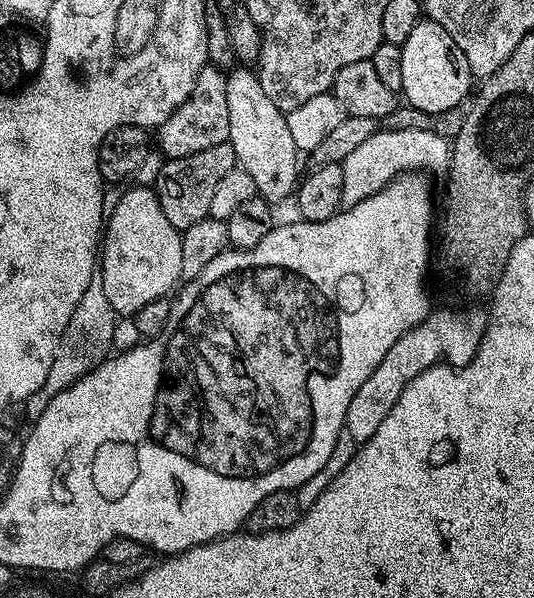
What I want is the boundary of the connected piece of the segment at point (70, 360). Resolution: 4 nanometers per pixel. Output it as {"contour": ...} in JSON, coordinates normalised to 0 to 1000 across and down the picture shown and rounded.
{"contour":[[[180,452],[172,458],[172,472],[165,478],[165,485],[157,485],[157,498],[150,498],[150,512],[142,512],[124,547],[124,555],[118,559],[114,572],[109,574],[97,619],[90,619],[90,632],[82,632],[82,645],[75,645],[75,652],[67,652],[67,659],[60,659],[45,671],[51,704],[71,702],[75,692],[82,692],[82,679],[90,679],[90,672],[97,672],[97,666],[105,666],[105,659],[112,659],[112,652],[135,645],[152,629],[165,625],[178,612],[200,600],[199,528],[202,530],[204,522],[206,507],[202,498],[195,498],[191,458],[189,453]]]}

